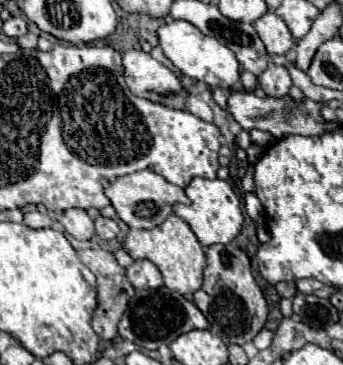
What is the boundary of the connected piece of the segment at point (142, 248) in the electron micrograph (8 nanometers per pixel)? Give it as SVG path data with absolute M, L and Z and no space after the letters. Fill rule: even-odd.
M171 214L163 224L155 226L151 230L129 228L123 248L135 260L153 262L161 270L163 282L169 290L177 290L179 294L193 294L203 284L203 270L205 270L203 246L199 244L199 240L193 234L193 230L189 228L189 224L175 214Z

